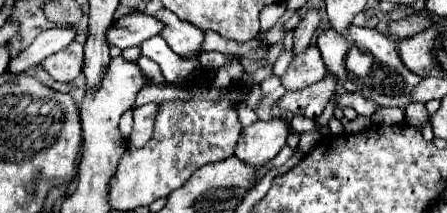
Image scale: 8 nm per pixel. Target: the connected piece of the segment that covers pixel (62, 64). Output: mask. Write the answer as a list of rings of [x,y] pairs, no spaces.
[[[72,42],[64,50],[48,56],[46,60],[40,62],[48,74],[58,80],[58,82],[72,82],[80,72],[84,64],[84,44]]]

